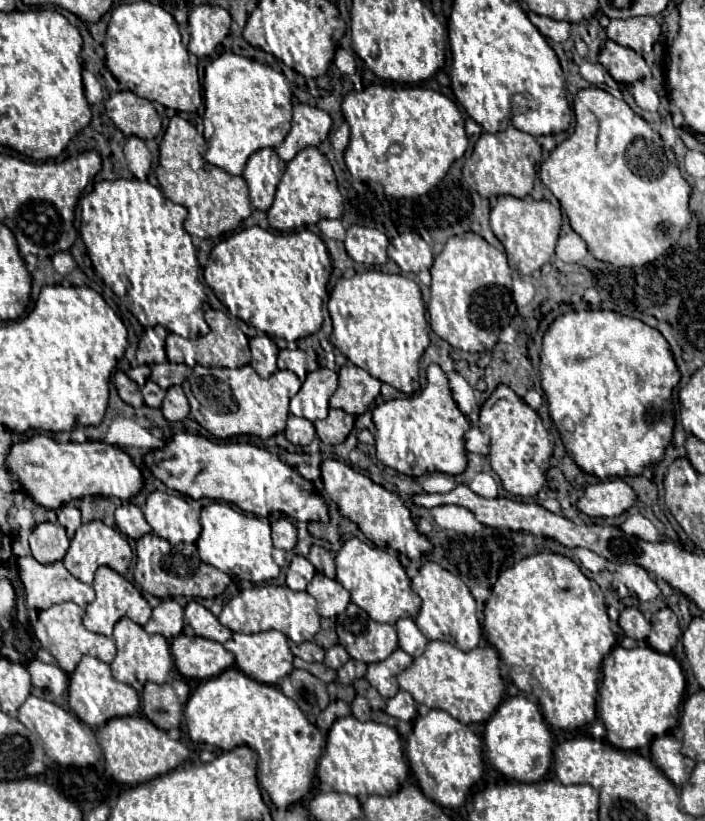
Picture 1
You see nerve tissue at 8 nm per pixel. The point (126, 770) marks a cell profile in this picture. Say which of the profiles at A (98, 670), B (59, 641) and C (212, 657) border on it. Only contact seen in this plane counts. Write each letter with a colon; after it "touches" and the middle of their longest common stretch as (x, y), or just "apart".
A: touches (117, 717)
B: apart
C: apart

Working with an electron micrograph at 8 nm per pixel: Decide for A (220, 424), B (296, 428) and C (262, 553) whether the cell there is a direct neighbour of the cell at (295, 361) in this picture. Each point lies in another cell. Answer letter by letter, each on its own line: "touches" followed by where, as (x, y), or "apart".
A: touches (293, 372)
B: apart
C: apart

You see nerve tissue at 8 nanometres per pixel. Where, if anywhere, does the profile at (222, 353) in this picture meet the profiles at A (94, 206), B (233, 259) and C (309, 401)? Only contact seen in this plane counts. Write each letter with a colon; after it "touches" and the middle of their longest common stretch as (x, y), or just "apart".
A: touches (198, 336)
B: touches (230, 314)
C: apart

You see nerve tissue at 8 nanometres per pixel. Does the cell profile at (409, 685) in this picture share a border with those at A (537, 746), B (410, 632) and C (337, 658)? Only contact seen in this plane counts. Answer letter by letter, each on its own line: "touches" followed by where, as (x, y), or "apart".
A: touches (495, 710)
B: touches (423, 651)
C: apart

